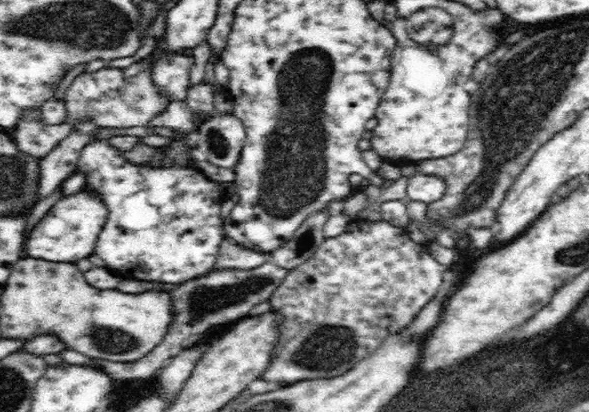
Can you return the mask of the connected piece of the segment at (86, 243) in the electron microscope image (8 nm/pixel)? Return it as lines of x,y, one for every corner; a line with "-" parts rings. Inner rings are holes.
79,192
64,196
57,201
49,213
37,223
34,229
25,235
21,245
21,255
24,258
46,260
53,262
74,263
83,257
93,254
101,227
105,225
108,209
91,193

